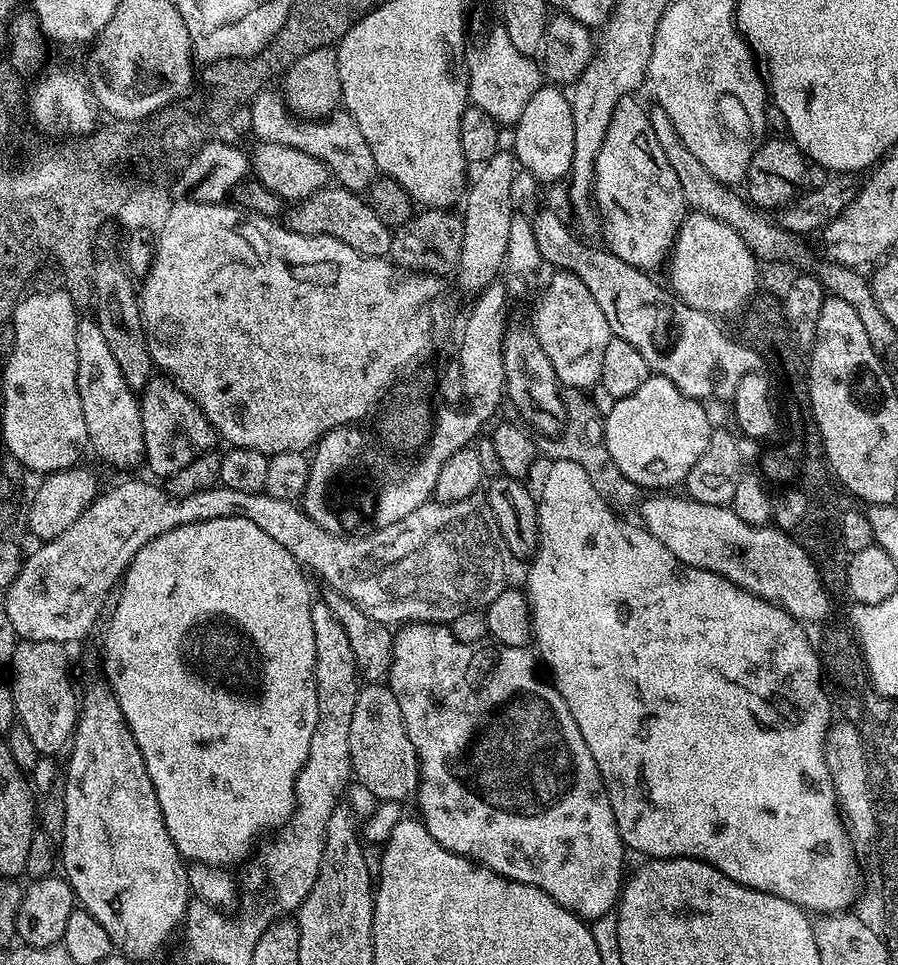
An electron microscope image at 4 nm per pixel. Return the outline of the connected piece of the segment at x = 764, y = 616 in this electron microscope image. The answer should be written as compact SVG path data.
M579 459L556 460L549 466L548 481L538 492L538 505L539 547L530 560L532 569L528 572L526 587L528 604L532 607L534 644L540 647L539 659L548 663L551 679L566 706L570 706L570 714L574 714L574 722L578 722L586 746L590 746L590 754L594 754L625 849L632 851L633 848L644 858L657 860L674 860L677 856L703 860L726 874L726 878L747 888L786 898L786 902L794 902L794 906L809 914L851 909L860 892L860 868L852 853L854 841L848 835L840 805L836 803L834 782L824 757L824 743L834 723L834 704L824 693L822 665L817 649L812 649L804 633L805 625L778 605L742 590L710 570L689 568L680 563L647 528L639 523L631 524L628 518L608 505Z

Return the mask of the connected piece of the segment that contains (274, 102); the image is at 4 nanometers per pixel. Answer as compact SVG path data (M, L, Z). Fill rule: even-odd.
M260 91L250 103L251 135L257 136L255 139L265 144L294 146L294 150L302 150L323 162L328 167L331 179L339 187L357 194L367 193L368 187L377 179L378 169L374 154L370 154L370 142L366 142L362 130L358 130L358 122L354 122L350 113L337 110L323 118L301 118L289 110L279 91L270 91Z

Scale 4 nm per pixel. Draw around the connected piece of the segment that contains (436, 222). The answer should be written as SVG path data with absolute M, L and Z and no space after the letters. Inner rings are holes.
M424 208L417 211L411 218L410 222L406 222L402 226L392 229L392 241L390 242L390 250L388 256L392 263L397 264L399 268L406 268L409 272L431 272L441 278L447 277L447 272L455 273L460 267L460 259L462 258L462 234L464 233L464 222L459 215L455 216L455 211L445 210L442 208Z

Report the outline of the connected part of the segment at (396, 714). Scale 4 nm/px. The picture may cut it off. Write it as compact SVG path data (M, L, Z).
M365 683L358 694L358 702L354 702L354 715L350 722L350 762L355 783L366 786L377 801L406 801L415 797L420 787L420 759L414 750L414 742L406 732L402 722L402 710L398 710L398 698L394 698L392 689L383 683Z

